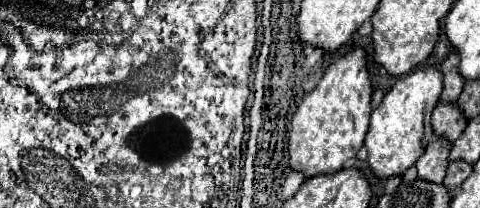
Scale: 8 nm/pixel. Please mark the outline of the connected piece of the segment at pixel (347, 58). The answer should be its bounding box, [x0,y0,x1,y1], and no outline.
[288,48,372,178]

